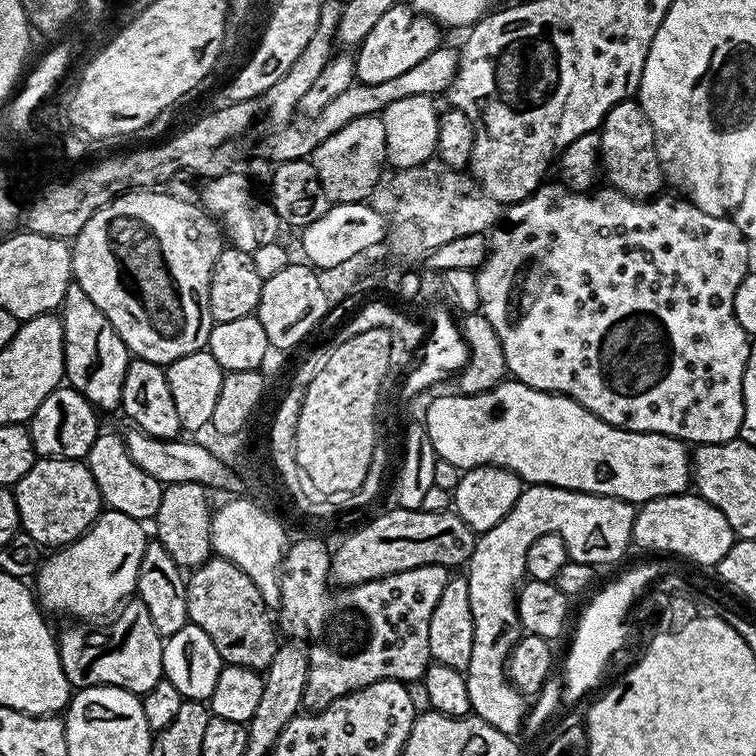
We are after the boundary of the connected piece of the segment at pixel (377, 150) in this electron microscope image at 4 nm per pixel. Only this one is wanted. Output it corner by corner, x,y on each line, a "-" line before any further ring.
363,116
354,118
354,122
346,122
342,130
321,142
314,153
320,177
328,185
329,193
340,202
360,202
368,198
379,182
387,160
386,126
380,116

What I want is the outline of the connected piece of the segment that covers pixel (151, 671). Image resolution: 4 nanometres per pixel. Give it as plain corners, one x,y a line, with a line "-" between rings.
138,598
129,599
112,622
109,632
102,633
89,644
80,644
80,636
76,632
59,633
62,670
73,689
97,688
109,684
111,688
124,688
135,696
143,697
145,692
154,690
154,686
158,686
158,682
164,679
164,640
158,630
154,630
150,610
146,610

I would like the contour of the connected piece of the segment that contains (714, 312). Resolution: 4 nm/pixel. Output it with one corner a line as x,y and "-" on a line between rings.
546,182
533,196
528,196
517,204
507,205
506,215
502,220
505,228
497,227
491,233
490,251
476,272
479,311
486,322
494,326
498,342
502,342
502,354
506,358
508,372
520,383
534,390
568,396
590,410
590,414
602,418
615,428
666,434
692,446
721,444
737,439
744,417
742,378
754,344
734,318
734,290
738,290
742,278
750,271
750,244
738,230
735,219
702,210
692,199
683,195
657,194
644,199
628,196
619,188
611,186
604,186
605,188
601,187
599,190
577,190
564,182
552,183

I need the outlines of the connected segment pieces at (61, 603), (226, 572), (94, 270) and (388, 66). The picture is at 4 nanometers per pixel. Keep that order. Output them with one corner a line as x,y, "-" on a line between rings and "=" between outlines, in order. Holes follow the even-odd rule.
101,511
100,517
74,543
53,551
49,555
52,557
41,563
34,577
34,595
41,609
51,614
64,608
66,615
80,620
111,617
135,593
138,566
142,566
142,554
150,543
144,528
130,514
=
213,555
205,564
191,569
186,580
186,606
189,621
210,634
210,642
214,642
214,650
218,650
225,665
246,666
257,670
266,670
270,666
278,647
278,628
274,623
273,613
272,616
268,613
271,612
270,605
262,598
258,586
250,582
250,574
234,566
234,562
=
137,190
135,192
125,192
123,196
111,200
105,208
98,210
86,226
71,241
72,250
72,278
75,284
82,286
86,290
86,295
106,318
110,318
110,326
118,330
122,342
126,342
129,353
137,360
154,362
161,366
173,364
178,358
186,354
194,354
201,351
207,345
208,335
212,329
212,315
210,314
210,274
214,262
218,258
222,247
222,229
215,219
199,203
191,204
188,200
183,200
180,196
171,196
168,190
=
397,2
382,18
378,18
374,30
366,34
366,38
355,49
356,80
361,84
377,84
395,78
410,66
415,66
426,58
426,54
434,54
436,48
441,47
441,25
428,16
414,15
407,3
-
413,19
413,20
412,20

